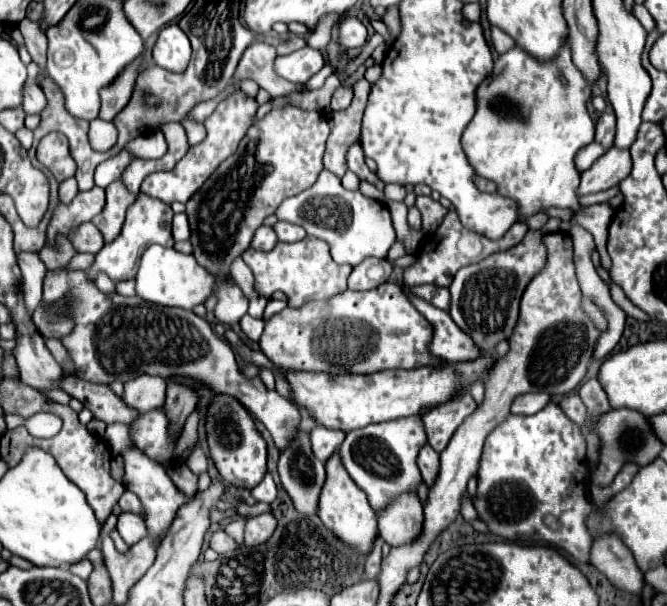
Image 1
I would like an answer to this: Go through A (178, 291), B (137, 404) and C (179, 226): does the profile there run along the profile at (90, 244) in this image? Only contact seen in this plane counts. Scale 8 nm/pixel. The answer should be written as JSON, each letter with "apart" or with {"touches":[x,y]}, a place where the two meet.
{"A":"apart","B":"apart","C":"apart"}

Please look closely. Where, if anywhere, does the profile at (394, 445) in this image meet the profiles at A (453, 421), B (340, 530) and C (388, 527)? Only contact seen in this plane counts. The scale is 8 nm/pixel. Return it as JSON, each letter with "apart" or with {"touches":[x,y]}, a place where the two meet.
{"A":{"touches":[424,428]},"B":{"touches":[354,482]},"C":{"touches":[395,497]}}

